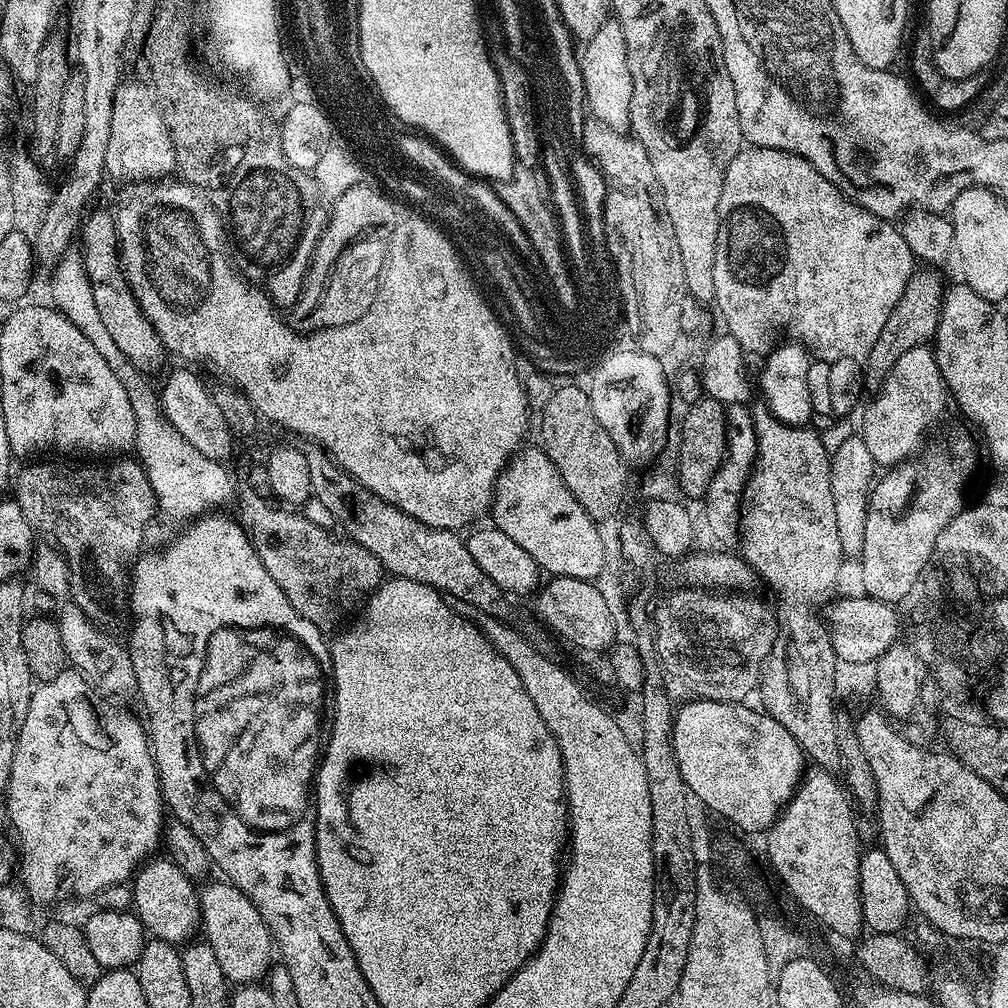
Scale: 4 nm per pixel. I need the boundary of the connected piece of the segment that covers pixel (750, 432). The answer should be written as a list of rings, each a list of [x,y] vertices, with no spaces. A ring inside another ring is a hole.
[[[747,403],[730,404],[726,409],[725,456],[704,494],[702,505],[709,530],[724,543],[721,545],[732,546],[737,543],[740,534],[740,510],[744,503],[744,488],[752,476],[752,467],[756,464],[756,424],[752,420],[752,410]]]

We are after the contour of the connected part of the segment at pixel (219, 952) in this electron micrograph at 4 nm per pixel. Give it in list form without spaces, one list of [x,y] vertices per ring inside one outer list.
[[[219,883],[208,884],[198,892],[203,939],[214,952],[218,966],[222,966],[225,981],[236,986],[263,981],[263,976],[272,964],[272,956],[274,960],[272,936],[262,922],[262,914],[258,914],[254,902],[250,902],[250,898],[246,898],[246,894],[242,894],[242,890],[232,884]]]

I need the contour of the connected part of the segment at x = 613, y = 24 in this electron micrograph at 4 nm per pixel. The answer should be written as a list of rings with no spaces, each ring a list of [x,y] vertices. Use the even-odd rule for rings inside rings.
[[[610,18],[583,45],[584,54],[579,57],[580,74],[584,81],[586,108],[595,119],[606,122],[606,126],[621,130],[629,127],[630,98],[632,97],[632,79],[626,54],[626,38],[622,34],[622,26],[615,18]]]

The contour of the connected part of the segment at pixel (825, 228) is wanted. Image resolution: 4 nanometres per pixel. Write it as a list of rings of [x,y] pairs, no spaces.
[[[745,146],[740,153],[726,166],[726,178],[722,182],[722,198],[718,202],[718,250],[714,250],[714,290],[716,291],[715,307],[720,307],[720,316],[724,319],[727,335],[733,336],[738,342],[741,353],[748,352],[767,353],[773,347],[772,335],[779,328],[789,328],[795,339],[799,341],[813,357],[825,361],[833,361],[840,358],[854,358],[865,361],[874,350],[874,342],[878,342],[878,334],[882,334],[882,326],[886,326],[886,318],[898,306],[898,298],[906,290],[910,282],[918,260],[912,255],[910,246],[906,244],[901,229],[893,221],[883,220],[858,206],[852,200],[842,195],[832,183],[810,162],[806,162],[801,156],[795,156],[782,150],[773,148],[757,148]]]

